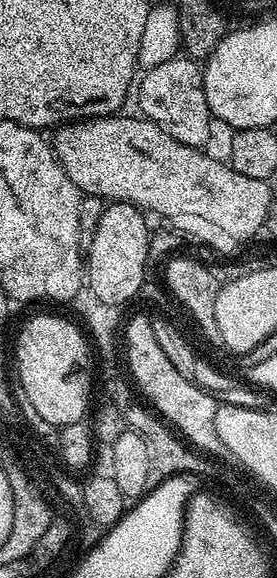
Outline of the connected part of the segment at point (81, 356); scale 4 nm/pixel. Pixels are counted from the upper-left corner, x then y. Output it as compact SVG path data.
M36 315L24 323L16 339L16 371L20 374L20 387L32 406L32 411L52 427L72 427L88 411L88 398L94 393L94 362L88 356L90 343L85 332L60 315Z

